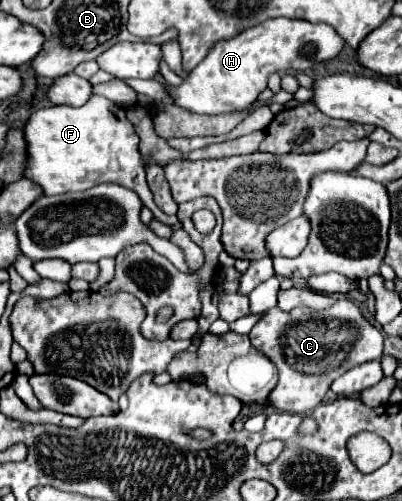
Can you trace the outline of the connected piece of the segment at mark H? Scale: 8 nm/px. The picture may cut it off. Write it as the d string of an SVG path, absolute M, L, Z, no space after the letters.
M277 17L277 19L267 19L267 21L263 21L251 29L245 29L231 39L223 39L223 41L215 43L215 47L211 47L207 57L191 71L191 75L187 75L183 79L181 85L171 85L161 73L159 73L159 79L155 79L155 81L165 87L167 95L173 99L173 103L177 107L187 109L189 113L225 115L225 113L247 109L259 97L259 93L265 91L267 77L271 73L291 71L291 69L293 71L307 71L319 61L329 61L329 59L337 57L341 47L343 47L343 39L335 33L333 27L329 27L325 23L309 23L309 21L301 21L301 19Z

